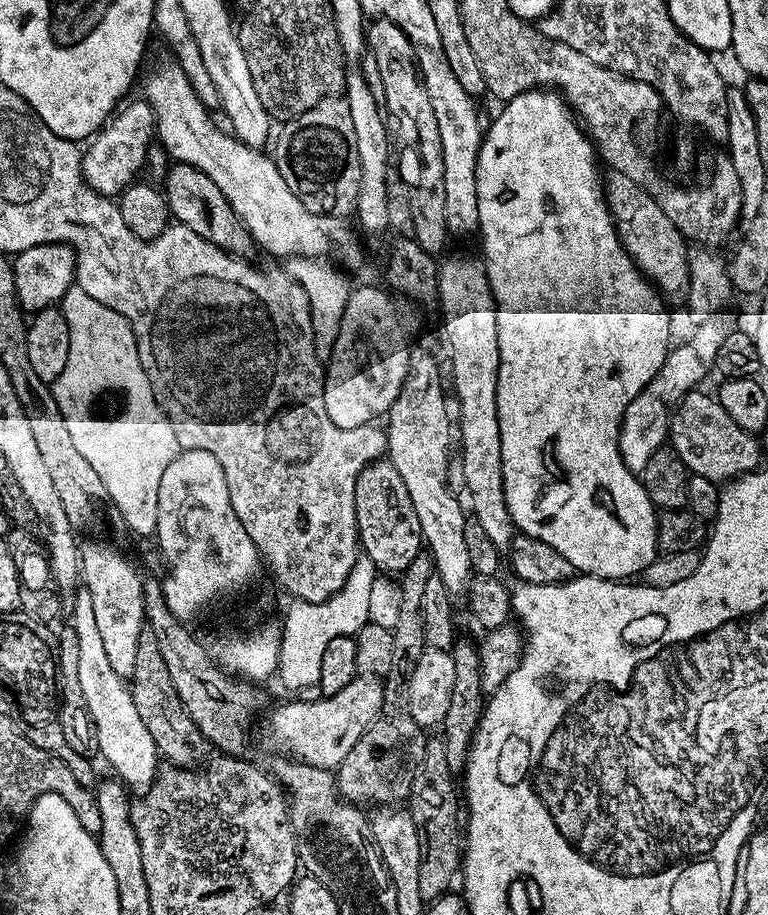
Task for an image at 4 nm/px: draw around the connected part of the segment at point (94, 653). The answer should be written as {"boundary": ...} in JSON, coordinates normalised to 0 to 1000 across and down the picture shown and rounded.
{"boundary":[[[100,642],[98,651],[99,657],[94,660],[94,691],[99,694],[98,751],[104,753],[109,769],[115,773],[115,779],[125,795],[129,825],[141,830],[142,837],[152,844],[147,845],[163,858],[173,862],[186,862],[198,856],[206,843],[206,823],[201,807],[195,807],[195,798],[190,798],[185,785],[180,785],[172,753],[164,746],[163,740],[148,737],[148,728],[143,728],[138,720],[138,705],[133,702],[128,680],[122,680],[122,658],[117,645]]]}

